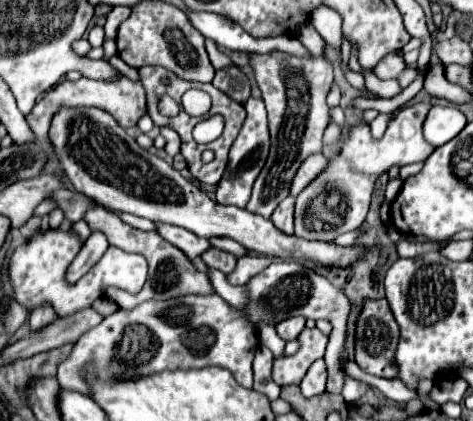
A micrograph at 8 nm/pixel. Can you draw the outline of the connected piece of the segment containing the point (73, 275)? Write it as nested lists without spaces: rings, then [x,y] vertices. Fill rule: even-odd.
[[[93,232],[85,242],[85,246],[81,248],[81,252],[77,254],[77,258],[67,268],[65,274],[67,284],[75,284],[91,266],[97,264],[97,260],[103,256],[105,250],[107,250],[107,238],[101,232]]]

